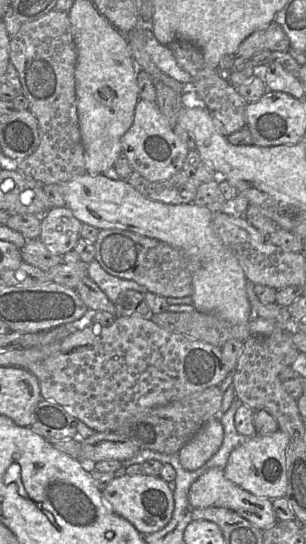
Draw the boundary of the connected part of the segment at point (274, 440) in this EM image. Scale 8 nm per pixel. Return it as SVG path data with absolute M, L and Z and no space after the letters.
M281 430L266 436L254 435L243 438L229 456L224 469L226 479L257 497L269 500L285 497L287 490L286 450L288 443L288 435Z

